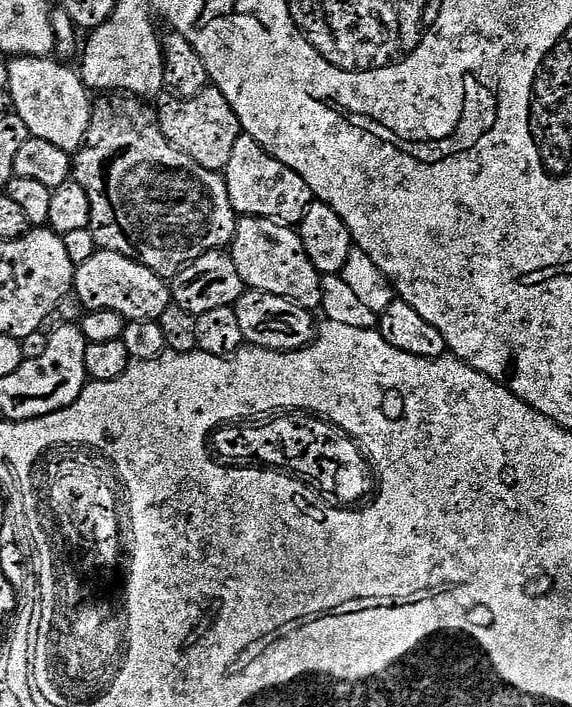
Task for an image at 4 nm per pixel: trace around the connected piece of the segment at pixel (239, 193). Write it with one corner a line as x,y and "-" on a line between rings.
242,134
224,169
231,204
237,215
278,219
291,226
300,223
314,197
304,180
297,179
292,183
280,178
280,172
282,173
281,167
271,153
265,151
252,136

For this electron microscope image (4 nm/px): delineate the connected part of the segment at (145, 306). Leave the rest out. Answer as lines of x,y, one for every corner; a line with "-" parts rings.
96,250
93,256
77,263
74,296
85,304
85,309
117,312
125,321
159,320
167,308
173,307
172,290
165,277
159,276
132,256
107,250

